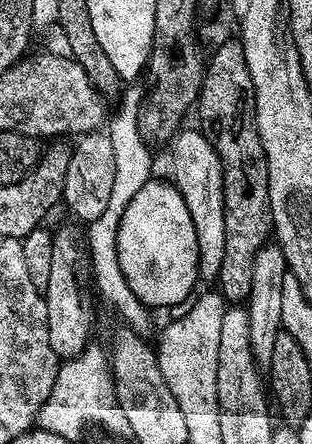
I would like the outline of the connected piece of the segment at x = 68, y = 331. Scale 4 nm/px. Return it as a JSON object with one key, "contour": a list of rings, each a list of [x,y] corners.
{"contour":[[[63,227],[54,232],[55,244],[53,245],[53,265],[50,266],[49,285],[45,286],[43,300],[45,301],[45,313],[49,317],[49,345],[53,345],[53,353],[57,353],[60,360],[76,359],[92,342],[91,315],[83,304],[83,291],[79,288],[79,247],[81,251],[81,235],[71,227]]]}

